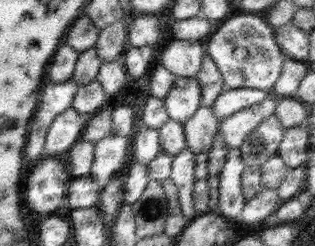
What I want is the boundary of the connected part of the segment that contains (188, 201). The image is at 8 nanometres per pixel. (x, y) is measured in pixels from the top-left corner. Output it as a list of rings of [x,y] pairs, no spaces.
[[[184,148],[174,156],[172,162],[171,180],[178,188],[179,204],[189,224],[197,212],[194,207],[195,157],[188,148]]]

